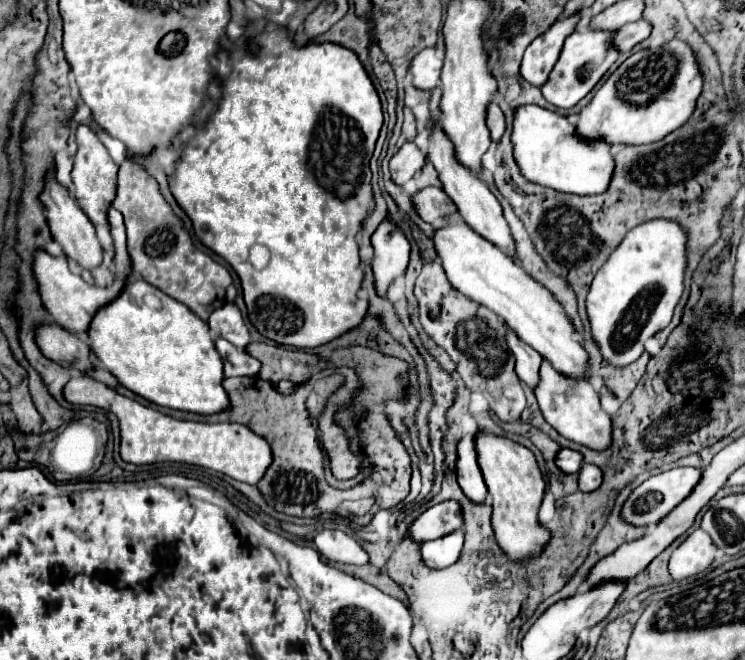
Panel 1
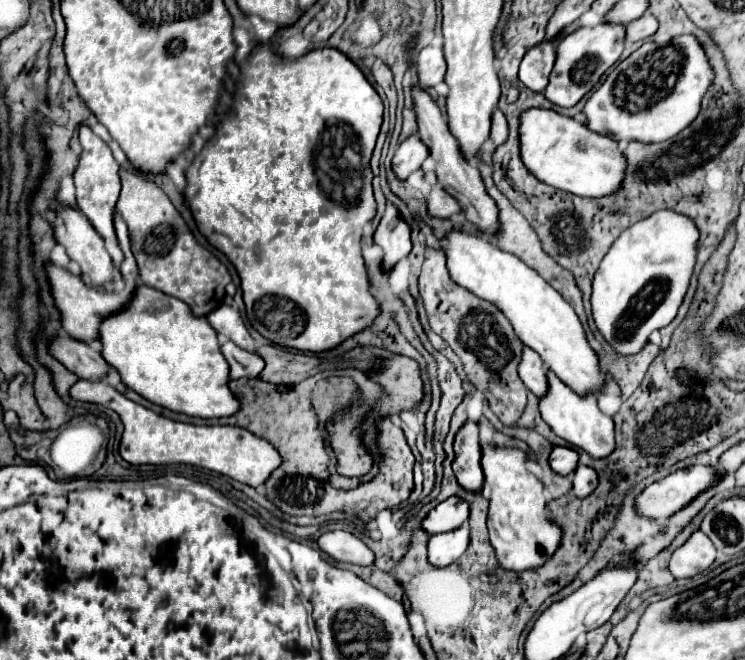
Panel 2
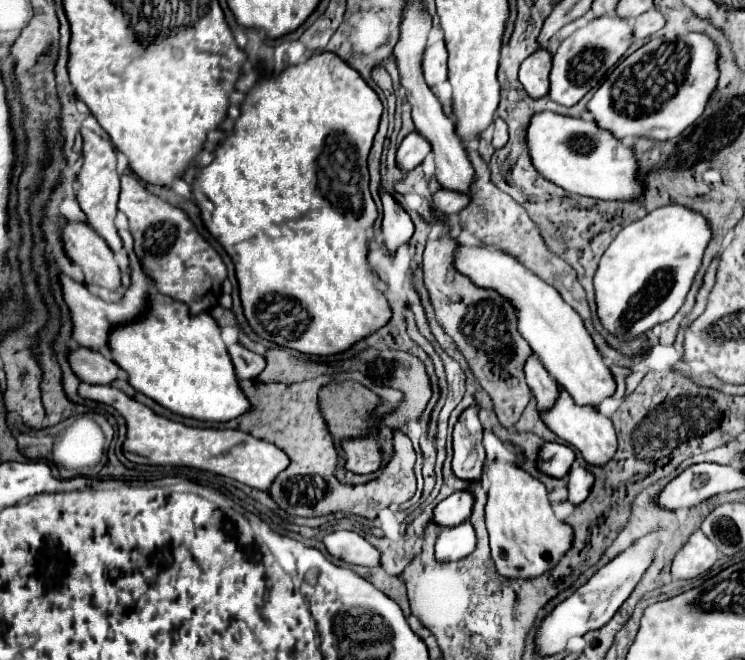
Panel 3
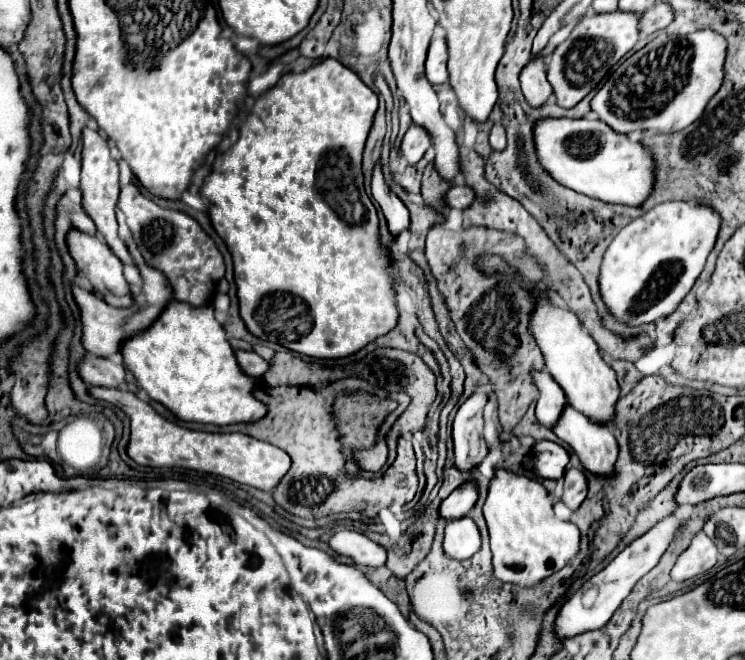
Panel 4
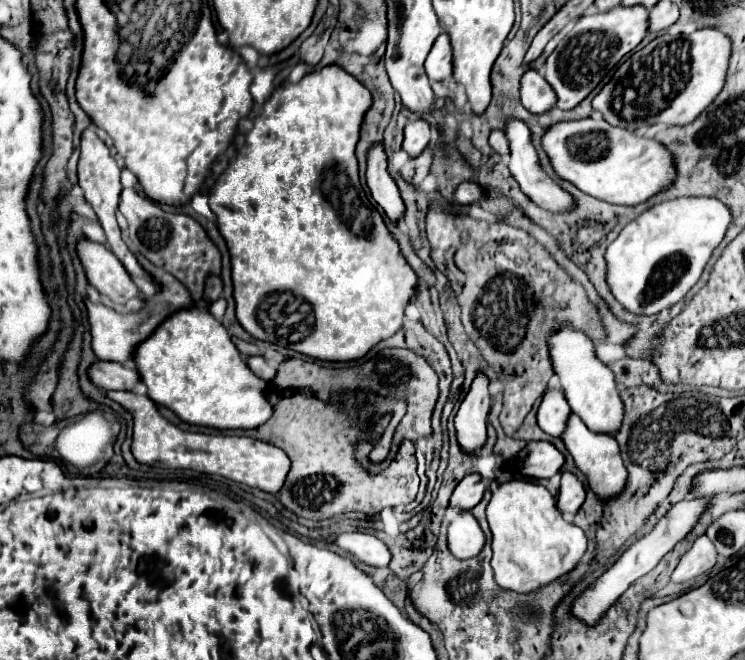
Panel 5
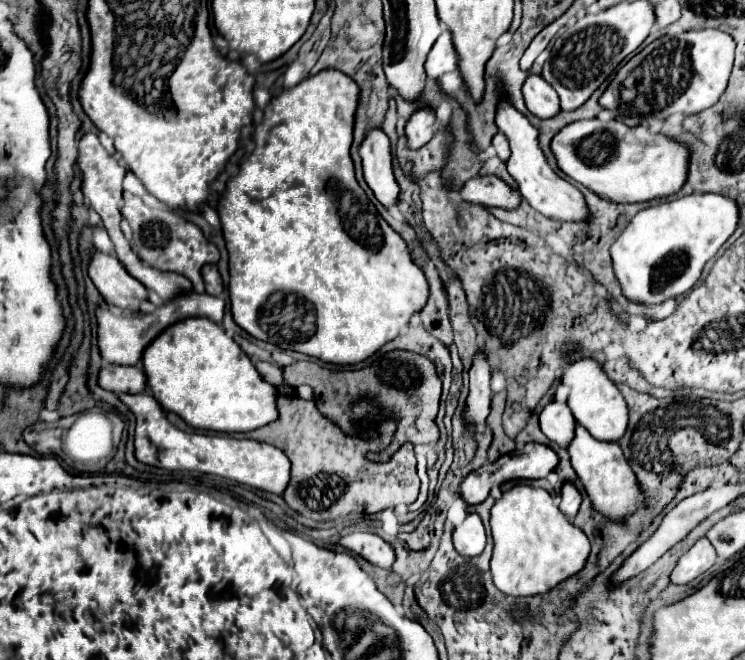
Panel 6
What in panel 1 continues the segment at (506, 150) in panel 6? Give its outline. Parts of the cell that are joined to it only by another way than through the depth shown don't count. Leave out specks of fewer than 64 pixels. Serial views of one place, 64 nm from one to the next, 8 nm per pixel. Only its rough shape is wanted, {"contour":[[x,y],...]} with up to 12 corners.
{"contour":[[496,102],[486,116],[490,138],[498,142],[506,130],[504,114]]}

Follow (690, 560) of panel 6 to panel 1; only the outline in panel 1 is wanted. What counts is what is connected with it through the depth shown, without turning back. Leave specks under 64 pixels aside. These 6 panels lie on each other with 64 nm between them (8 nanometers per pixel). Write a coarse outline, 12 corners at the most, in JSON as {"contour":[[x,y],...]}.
{"contour":[[694,530],[670,558],[684,580],[704,572],[716,554],[712,538]]}

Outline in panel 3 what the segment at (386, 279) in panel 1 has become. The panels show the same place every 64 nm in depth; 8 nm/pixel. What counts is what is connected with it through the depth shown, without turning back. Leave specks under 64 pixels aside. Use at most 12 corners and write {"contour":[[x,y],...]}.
{"contour":[[380,188],[384,206],[382,238],[396,248],[410,240],[408,212]]}

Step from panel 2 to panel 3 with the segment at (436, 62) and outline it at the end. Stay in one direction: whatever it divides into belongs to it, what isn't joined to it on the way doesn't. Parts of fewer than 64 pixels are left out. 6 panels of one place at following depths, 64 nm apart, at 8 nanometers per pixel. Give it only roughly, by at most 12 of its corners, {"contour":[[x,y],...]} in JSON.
{"contour":[[444,40],[430,44],[422,68],[428,86],[446,80]]}

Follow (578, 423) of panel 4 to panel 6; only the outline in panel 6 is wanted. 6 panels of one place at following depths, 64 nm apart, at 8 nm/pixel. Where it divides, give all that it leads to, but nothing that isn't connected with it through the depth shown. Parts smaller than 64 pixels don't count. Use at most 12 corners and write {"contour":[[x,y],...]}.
{"contour":[[576,426],[568,448],[592,508],[626,520],[648,494],[620,452]]}

